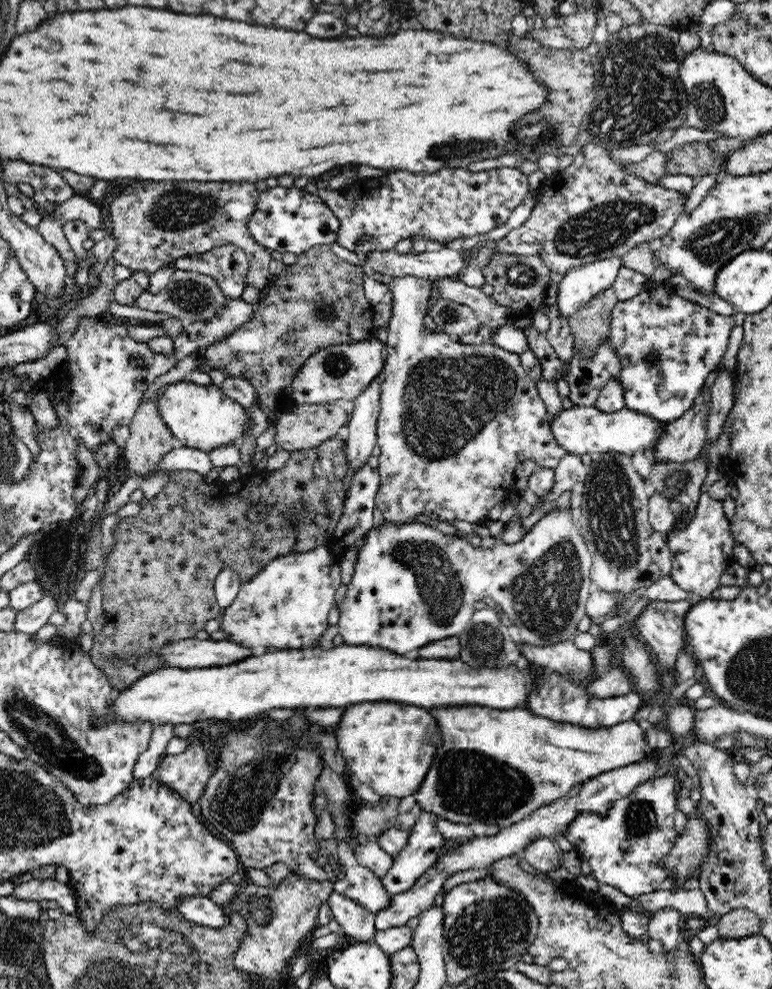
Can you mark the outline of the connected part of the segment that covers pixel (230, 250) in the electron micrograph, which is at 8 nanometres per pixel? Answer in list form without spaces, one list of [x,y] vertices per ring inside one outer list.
[[[234,244],[212,248],[204,254],[192,254],[174,260],[173,265],[182,271],[193,271],[210,276],[230,299],[240,299],[246,286],[249,261],[246,253]]]

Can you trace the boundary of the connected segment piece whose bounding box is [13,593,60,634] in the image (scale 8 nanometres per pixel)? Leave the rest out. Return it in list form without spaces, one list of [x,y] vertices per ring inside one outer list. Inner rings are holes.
[[[46,593],[36,604],[22,609],[16,616],[14,632],[38,633],[54,612],[59,610],[60,597]]]

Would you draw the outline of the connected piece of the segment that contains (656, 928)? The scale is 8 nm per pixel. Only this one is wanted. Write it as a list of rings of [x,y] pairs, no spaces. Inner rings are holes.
[[[662,908],[649,916],[647,933],[650,939],[662,943],[663,952],[673,951],[685,938],[679,924],[680,913],[677,910]]]

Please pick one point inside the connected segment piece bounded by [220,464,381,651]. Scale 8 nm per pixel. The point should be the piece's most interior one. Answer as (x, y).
(286, 605)

